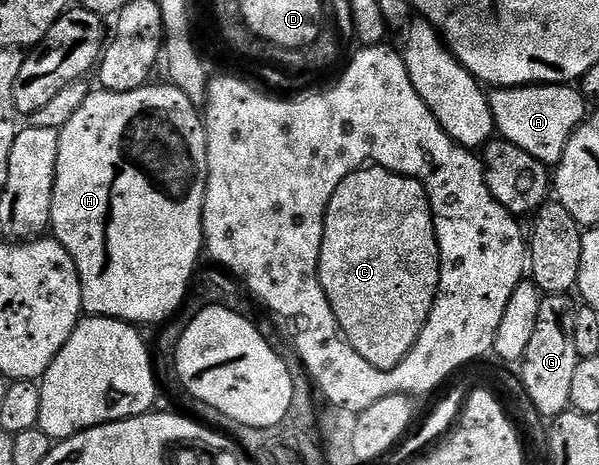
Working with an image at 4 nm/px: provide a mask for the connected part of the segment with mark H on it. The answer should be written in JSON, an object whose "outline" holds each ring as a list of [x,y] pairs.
{"outline":[[[149,82],[138,90],[130,90],[129,92],[105,92],[103,90],[89,91],[86,102],[82,102],[81,108],[74,113],[74,118],[70,118],[70,122],[66,122],[64,128],[59,129],[60,141],[58,142],[58,166],[56,167],[56,177],[54,178],[54,198],[52,199],[52,222],[50,232],[54,239],[60,243],[63,248],[70,254],[70,258],[74,258],[74,266],[78,270],[78,278],[82,286],[82,302],[84,303],[84,312],[89,316],[109,316],[115,320],[124,320],[133,326],[141,326],[140,324],[156,324],[159,320],[164,320],[176,307],[185,303],[186,297],[190,292],[190,285],[197,275],[198,267],[196,263],[200,260],[200,252],[205,251],[204,246],[204,199],[206,198],[206,186],[208,185],[208,139],[206,138],[206,130],[204,129],[204,118],[201,109],[194,102],[190,102],[190,98],[186,98],[186,94],[182,94],[182,90],[178,90],[176,85],[171,82],[163,82],[164,84],[156,84],[157,82]]]}

